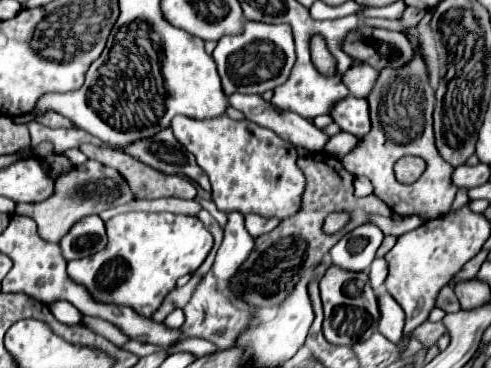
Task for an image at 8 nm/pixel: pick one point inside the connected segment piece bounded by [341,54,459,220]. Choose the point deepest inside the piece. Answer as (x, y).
(401, 103)

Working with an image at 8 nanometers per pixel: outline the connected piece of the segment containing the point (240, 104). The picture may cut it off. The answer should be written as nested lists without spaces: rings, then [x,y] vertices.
[[[233,94],[229,96],[229,104],[241,110],[247,120],[273,130],[277,136],[289,140],[293,146],[301,146],[309,152],[325,152],[329,136],[303,116],[297,116],[295,112],[281,112],[273,108],[273,104],[265,102],[259,94]]]

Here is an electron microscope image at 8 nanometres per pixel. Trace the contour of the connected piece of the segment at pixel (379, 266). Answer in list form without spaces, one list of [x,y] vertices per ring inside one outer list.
[[[376,257],[369,268],[369,280],[375,292],[383,292],[383,282],[388,275],[388,265],[384,258]]]

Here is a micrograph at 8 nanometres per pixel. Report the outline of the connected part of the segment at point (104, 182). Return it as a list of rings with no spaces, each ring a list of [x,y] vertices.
[[[87,160],[85,164],[73,166],[69,172],[61,174],[55,180],[53,196],[49,196],[43,202],[37,202],[37,204],[17,204],[15,212],[31,216],[39,224],[41,238],[47,240],[47,242],[59,244],[61,236],[65,236],[65,232],[69,232],[69,228],[79,218],[85,218],[89,214],[99,214],[99,212],[103,212],[107,208],[113,208],[113,206],[127,204],[129,200],[133,200],[131,190],[127,186],[127,182],[121,178],[119,172],[115,172],[109,166],[99,164],[95,160]]]

